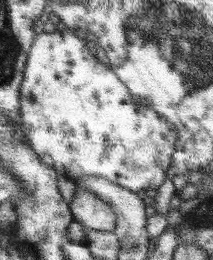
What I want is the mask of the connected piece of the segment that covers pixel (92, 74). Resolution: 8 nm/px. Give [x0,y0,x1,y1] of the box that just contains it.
[20,30,178,192]

